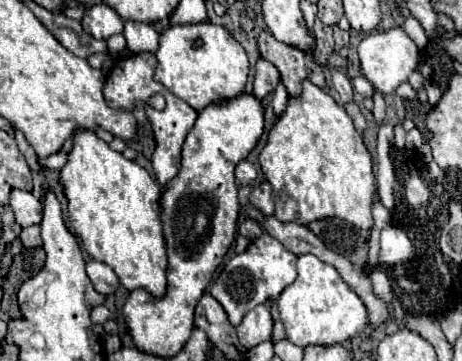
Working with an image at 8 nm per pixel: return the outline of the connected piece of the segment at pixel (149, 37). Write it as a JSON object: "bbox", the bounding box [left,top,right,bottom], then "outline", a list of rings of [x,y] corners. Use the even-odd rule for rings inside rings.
{"bbox":[122,21,158,53],"outline":[[[124,21],[122,35],[126,37],[126,47],[132,53],[152,53],[158,47],[158,33],[148,23]]]}

